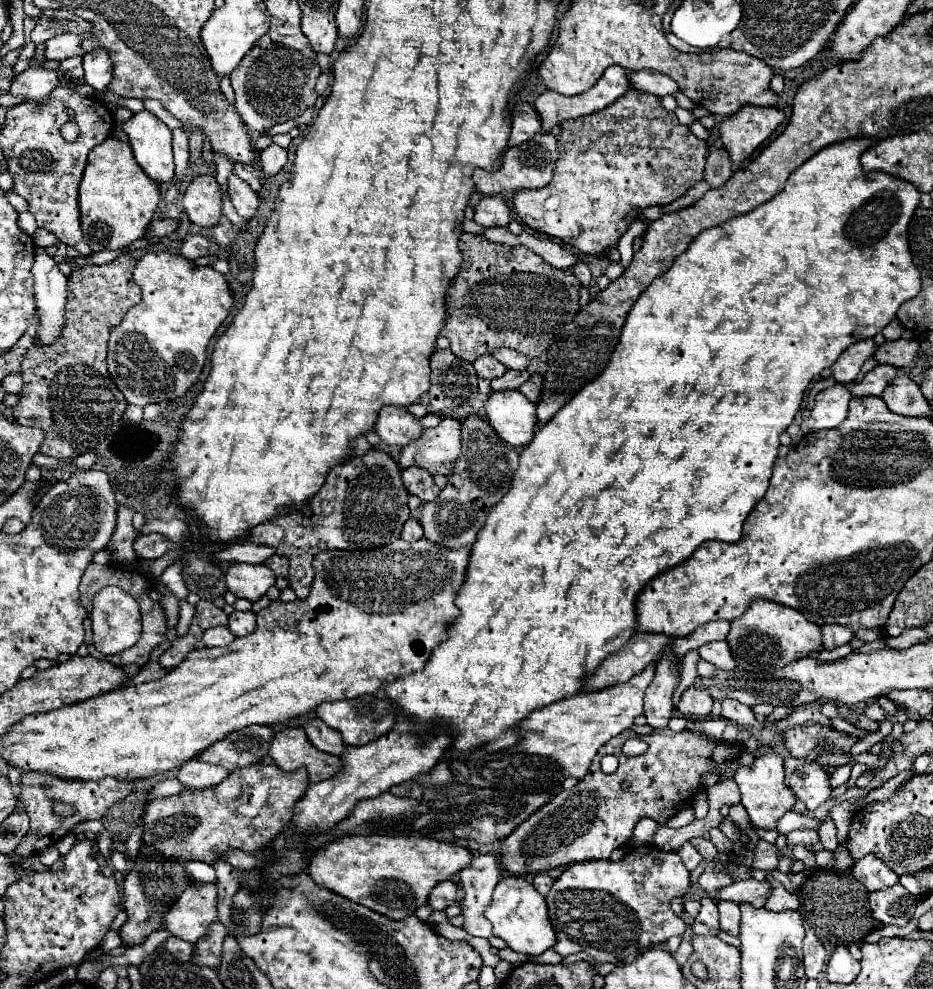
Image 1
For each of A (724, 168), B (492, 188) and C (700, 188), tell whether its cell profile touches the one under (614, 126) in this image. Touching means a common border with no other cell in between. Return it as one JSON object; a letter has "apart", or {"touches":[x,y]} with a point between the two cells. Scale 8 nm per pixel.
{"A":{"touches":[706,162]},"B":{"touches":[552,172]},"C":{"touches":[684,194]}}

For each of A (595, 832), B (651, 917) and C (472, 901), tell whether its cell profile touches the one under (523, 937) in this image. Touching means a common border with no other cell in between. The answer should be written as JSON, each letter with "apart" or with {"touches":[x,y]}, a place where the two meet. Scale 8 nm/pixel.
{"A":{"touches":[519,876]},"B":{"touches":[550,921]},"C":{"touches":[488,906]}}

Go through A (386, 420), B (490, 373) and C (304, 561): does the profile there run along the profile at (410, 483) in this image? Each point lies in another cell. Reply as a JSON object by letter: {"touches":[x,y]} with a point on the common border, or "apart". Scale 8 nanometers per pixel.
{"A":"apart","B":"apart","C":{"touches":[403,483]}}

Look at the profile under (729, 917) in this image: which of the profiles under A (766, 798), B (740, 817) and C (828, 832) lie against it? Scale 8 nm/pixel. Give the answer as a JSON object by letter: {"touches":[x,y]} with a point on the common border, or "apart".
{"A":"apart","B":"apart","C":"apart"}

